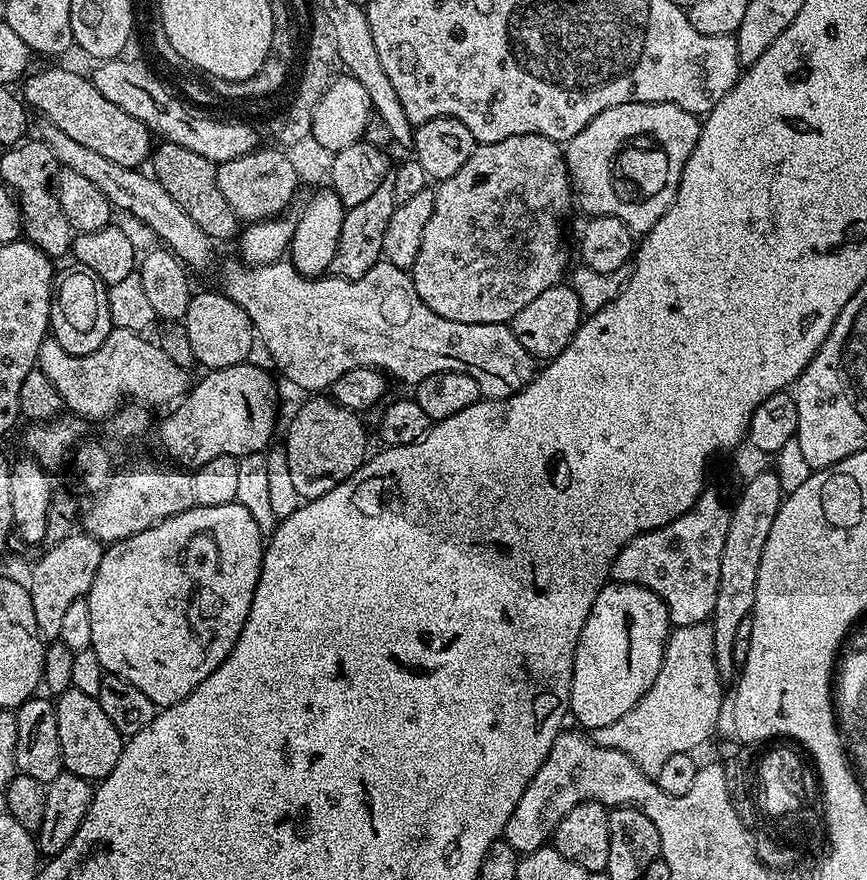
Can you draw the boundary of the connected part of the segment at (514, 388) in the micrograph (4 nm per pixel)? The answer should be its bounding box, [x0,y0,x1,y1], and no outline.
[220,258,538,400]

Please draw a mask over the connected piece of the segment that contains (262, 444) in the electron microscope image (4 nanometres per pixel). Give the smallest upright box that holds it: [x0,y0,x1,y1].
[160,363,276,470]

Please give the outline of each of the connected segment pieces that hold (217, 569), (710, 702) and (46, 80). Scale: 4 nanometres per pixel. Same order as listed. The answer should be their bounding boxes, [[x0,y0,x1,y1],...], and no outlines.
[[86,503,265,706],[595,623,725,778],[23,68,154,168]]

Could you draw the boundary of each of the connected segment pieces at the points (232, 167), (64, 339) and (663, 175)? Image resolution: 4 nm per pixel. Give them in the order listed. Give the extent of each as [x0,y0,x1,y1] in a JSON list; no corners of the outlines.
[[217,146,298,222],[50,266,113,356],[566,102,701,234]]

